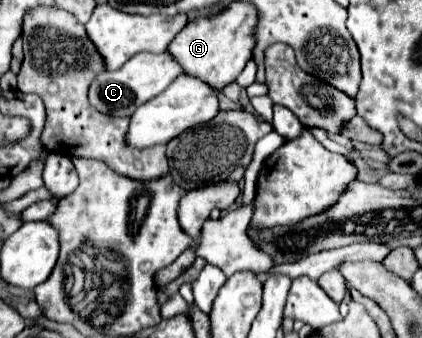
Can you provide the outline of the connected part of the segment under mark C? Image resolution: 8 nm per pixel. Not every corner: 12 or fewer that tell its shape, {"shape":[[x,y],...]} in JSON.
{"shape":[[139,52],[101,72],[89,104],[131,116],[161,94],[181,66],[171,54]]}

